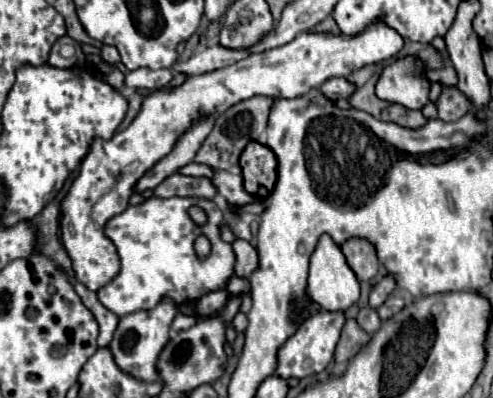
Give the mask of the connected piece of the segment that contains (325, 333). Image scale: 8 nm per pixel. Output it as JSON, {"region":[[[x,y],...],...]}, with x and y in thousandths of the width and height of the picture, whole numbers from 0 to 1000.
{"region":[[[651,776],[643,791],[631,791],[619,812],[606,817],[602,837],[590,842],[582,852],[582,862],[566,877],[558,942],[574,947],[574,952],[586,952],[586,947],[615,952],[615,947],[651,937],[667,917],[667,907],[675,902],[675,882],[680,882],[680,867],[684,867],[684,852],[688,852],[688,832],[692,832],[696,812],[700,812],[700,791],[692,781],[667,786],[667,781]]]}

